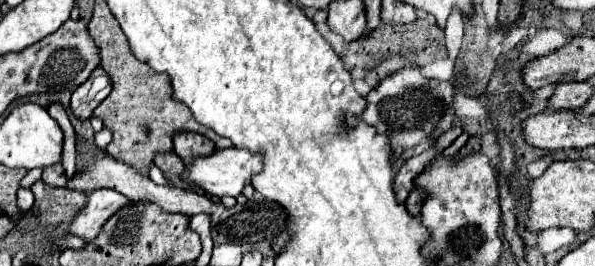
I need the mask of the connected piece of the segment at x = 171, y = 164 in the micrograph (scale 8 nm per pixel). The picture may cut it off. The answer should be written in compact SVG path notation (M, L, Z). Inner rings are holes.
M168 151L168 153L158 153L158 155L154 157L154 165L158 165L158 167L168 175L168 179L170 179L170 183L172 183L174 187L184 187L184 181L180 179L180 171L182 171L184 163L180 161L180 157L178 157L176 153L172 153L172 151Z

